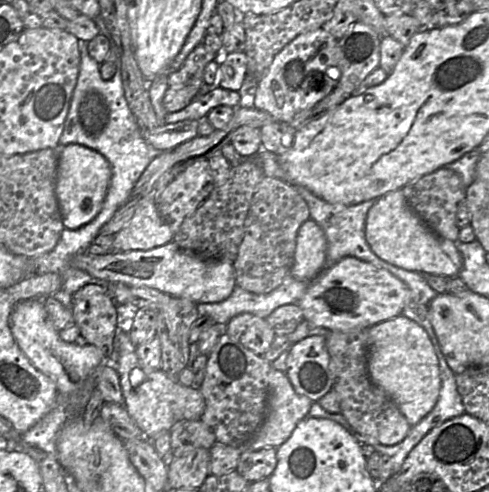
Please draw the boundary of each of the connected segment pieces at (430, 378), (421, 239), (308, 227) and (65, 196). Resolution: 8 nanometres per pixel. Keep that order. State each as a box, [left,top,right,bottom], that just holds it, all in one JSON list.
[[367,315,441,427],[365,189,463,277],[291,219,328,281],[55,144,111,229]]

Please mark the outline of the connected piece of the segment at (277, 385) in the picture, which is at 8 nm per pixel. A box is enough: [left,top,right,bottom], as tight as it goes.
[243,367,313,450]

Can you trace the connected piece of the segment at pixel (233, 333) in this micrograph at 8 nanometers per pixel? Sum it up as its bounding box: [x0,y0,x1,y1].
[224,313,276,355]

